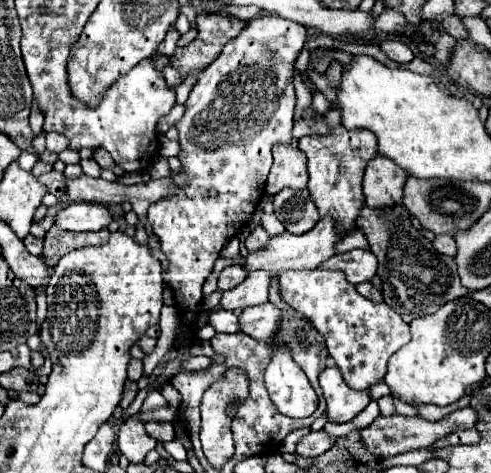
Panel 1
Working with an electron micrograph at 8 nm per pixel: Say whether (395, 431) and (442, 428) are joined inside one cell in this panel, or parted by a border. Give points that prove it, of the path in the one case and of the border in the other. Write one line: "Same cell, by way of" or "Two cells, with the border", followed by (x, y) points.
Same cell, by way of (418, 428)

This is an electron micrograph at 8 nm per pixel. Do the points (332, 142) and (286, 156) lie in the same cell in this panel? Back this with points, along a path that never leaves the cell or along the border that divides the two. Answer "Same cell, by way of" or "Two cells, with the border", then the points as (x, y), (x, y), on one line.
Two cells, with the border (298, 147), (306, 155), (307, 158), (307, 171), (309, 174), (307, 189)

